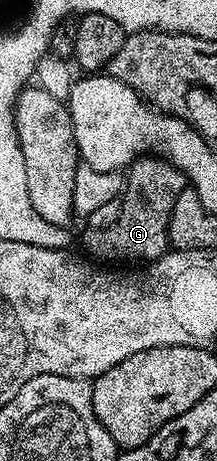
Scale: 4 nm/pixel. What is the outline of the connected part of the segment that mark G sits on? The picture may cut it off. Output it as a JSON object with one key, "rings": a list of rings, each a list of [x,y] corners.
{"rings":[[[157,154],[139,156],[125,169],[116,222],[112,226],[85,229],[82,236],[85,255],[95,256],[90,257],[95,261],[107,260],[110,266],[146,266],[152,260],[159,260],[170,248],[172,206],[176,206],[176,198],[187,187],[185,175],[170,161]]]}

